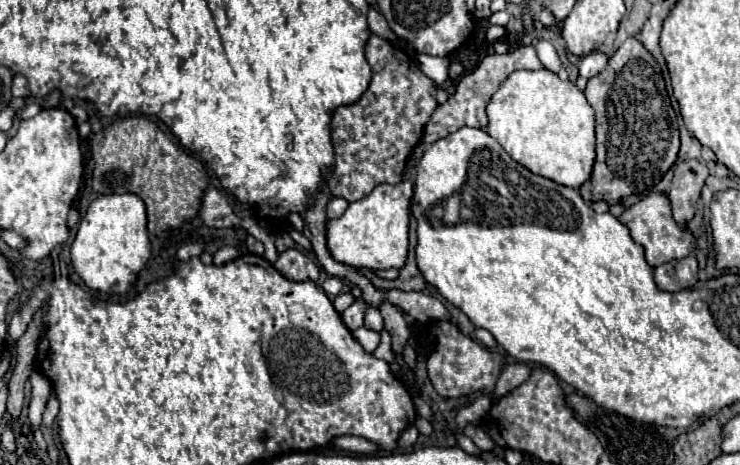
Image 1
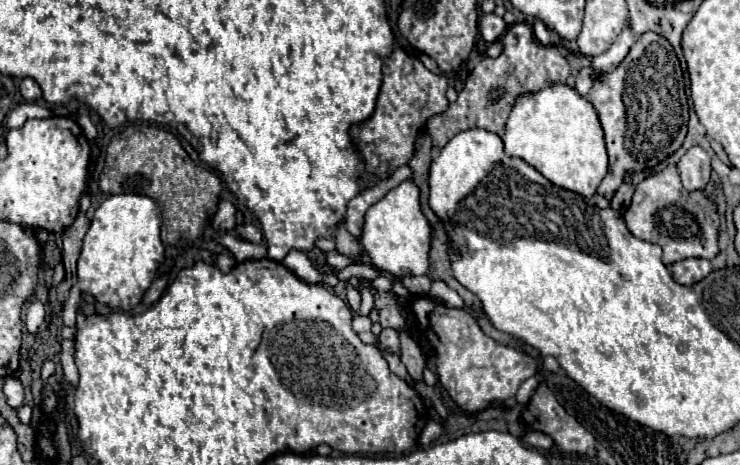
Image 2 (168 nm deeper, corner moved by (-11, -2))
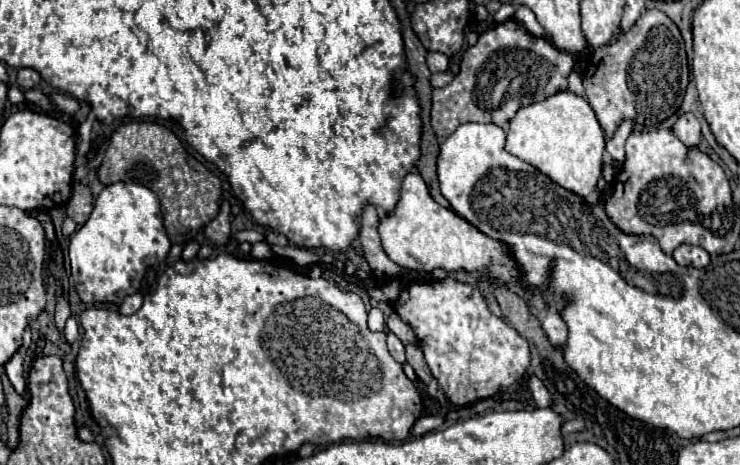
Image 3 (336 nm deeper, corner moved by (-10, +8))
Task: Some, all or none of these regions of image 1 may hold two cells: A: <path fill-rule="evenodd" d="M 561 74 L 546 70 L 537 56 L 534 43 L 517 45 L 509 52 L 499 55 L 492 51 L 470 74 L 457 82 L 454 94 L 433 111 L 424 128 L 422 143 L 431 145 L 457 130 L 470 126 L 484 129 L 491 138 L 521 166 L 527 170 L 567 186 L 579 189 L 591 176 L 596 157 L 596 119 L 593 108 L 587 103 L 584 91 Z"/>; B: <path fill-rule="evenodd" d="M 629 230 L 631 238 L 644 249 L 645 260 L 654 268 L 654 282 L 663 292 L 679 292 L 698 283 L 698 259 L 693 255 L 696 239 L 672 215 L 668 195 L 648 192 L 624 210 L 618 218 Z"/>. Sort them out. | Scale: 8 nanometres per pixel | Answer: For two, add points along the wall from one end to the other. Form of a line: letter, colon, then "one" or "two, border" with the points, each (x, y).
A: two, border (544, 67), (533, 70), (516, 69), (498, 86), (485, 107), (487, 116), (485, 129)
B: two, border (692, 254), (670, 259), (654, 269)

